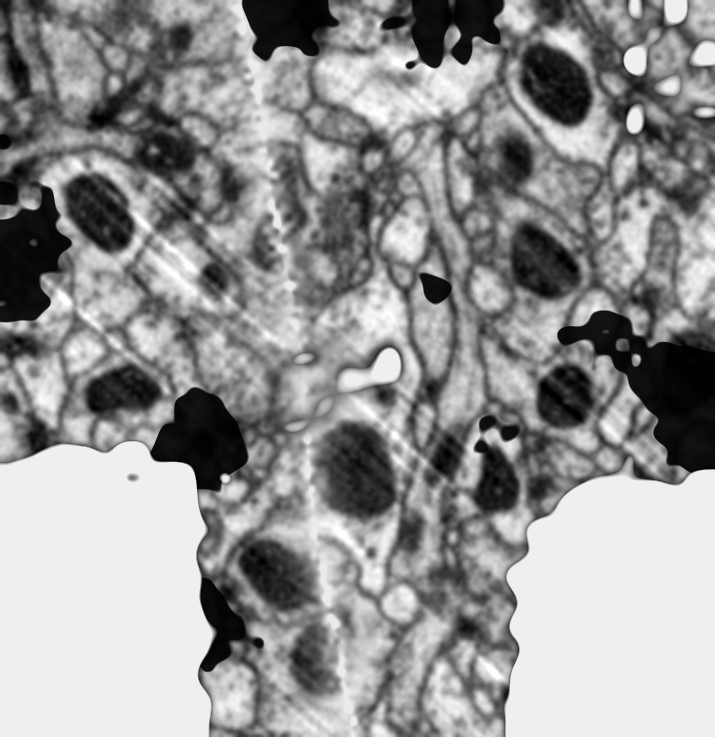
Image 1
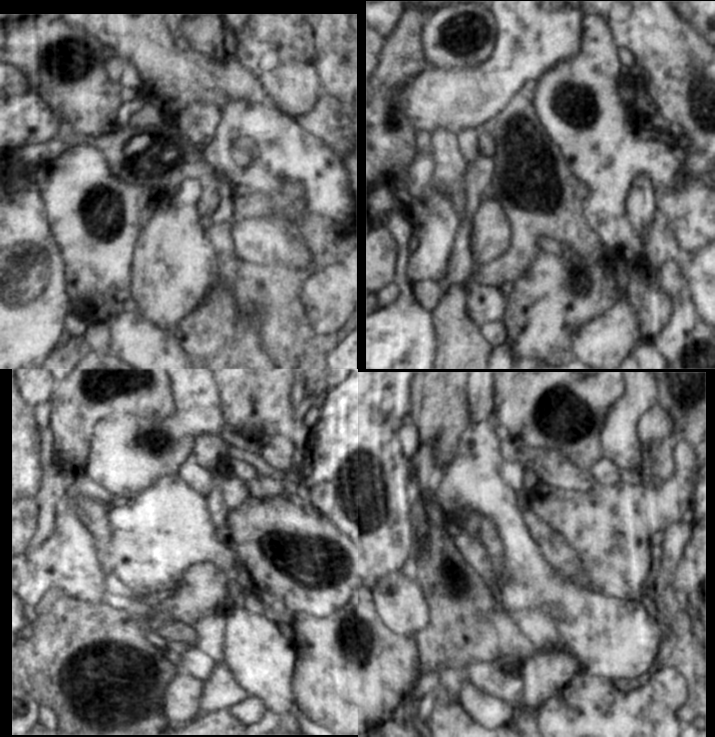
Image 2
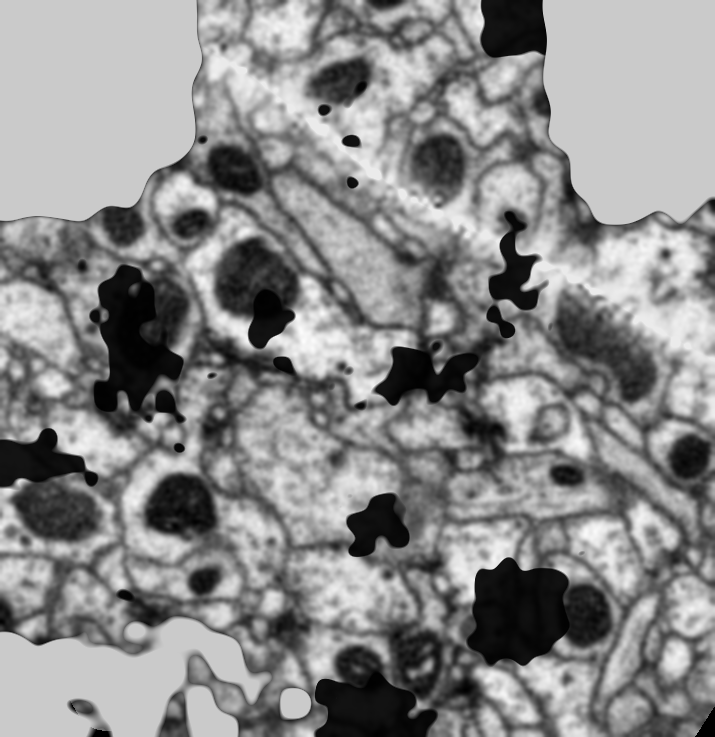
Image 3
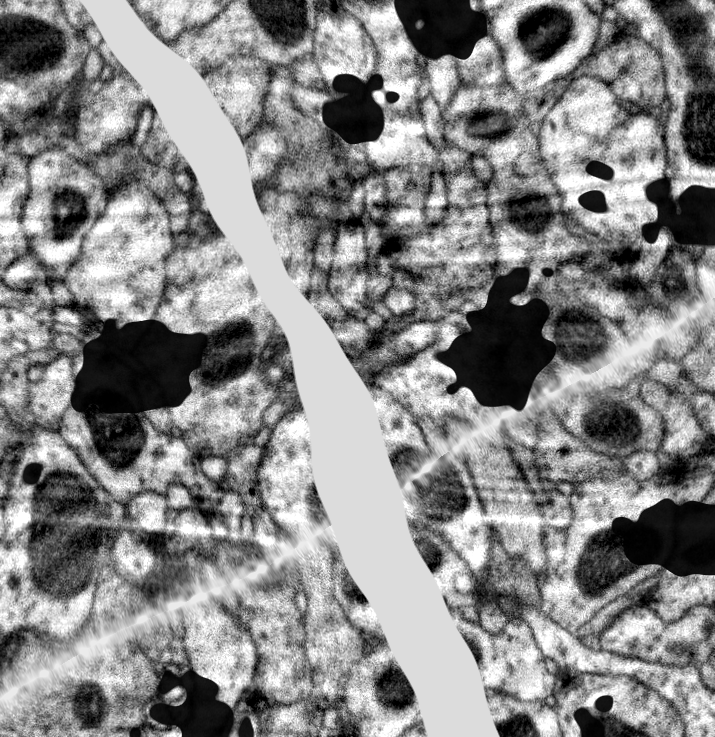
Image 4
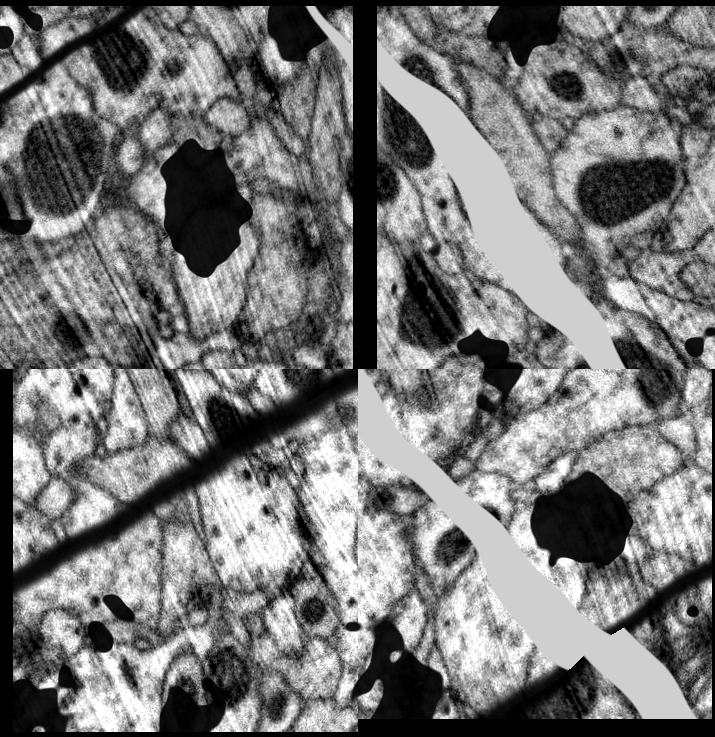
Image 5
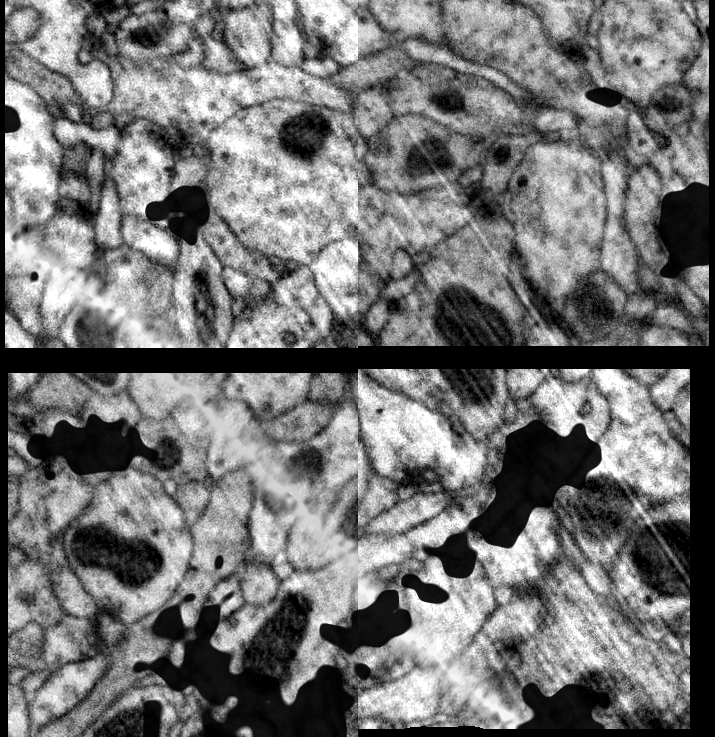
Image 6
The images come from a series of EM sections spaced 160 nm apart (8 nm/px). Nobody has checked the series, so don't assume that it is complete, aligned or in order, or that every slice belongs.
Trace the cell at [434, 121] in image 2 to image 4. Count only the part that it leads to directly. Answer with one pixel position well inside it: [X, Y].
[547, 39]

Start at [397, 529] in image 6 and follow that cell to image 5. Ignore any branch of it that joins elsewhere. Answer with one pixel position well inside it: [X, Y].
[227, 117]

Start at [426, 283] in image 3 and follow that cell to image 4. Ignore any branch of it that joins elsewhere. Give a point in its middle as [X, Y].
[516, 519]

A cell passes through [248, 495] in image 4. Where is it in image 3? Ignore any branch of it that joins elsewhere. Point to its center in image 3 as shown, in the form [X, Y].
[240, 388]

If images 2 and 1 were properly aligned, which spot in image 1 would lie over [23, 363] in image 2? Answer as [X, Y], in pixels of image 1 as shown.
[37, 358]

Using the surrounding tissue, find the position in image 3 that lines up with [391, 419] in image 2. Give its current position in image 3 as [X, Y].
[335, 303]

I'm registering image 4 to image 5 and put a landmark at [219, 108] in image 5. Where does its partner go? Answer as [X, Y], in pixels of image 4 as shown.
[185, 495]

